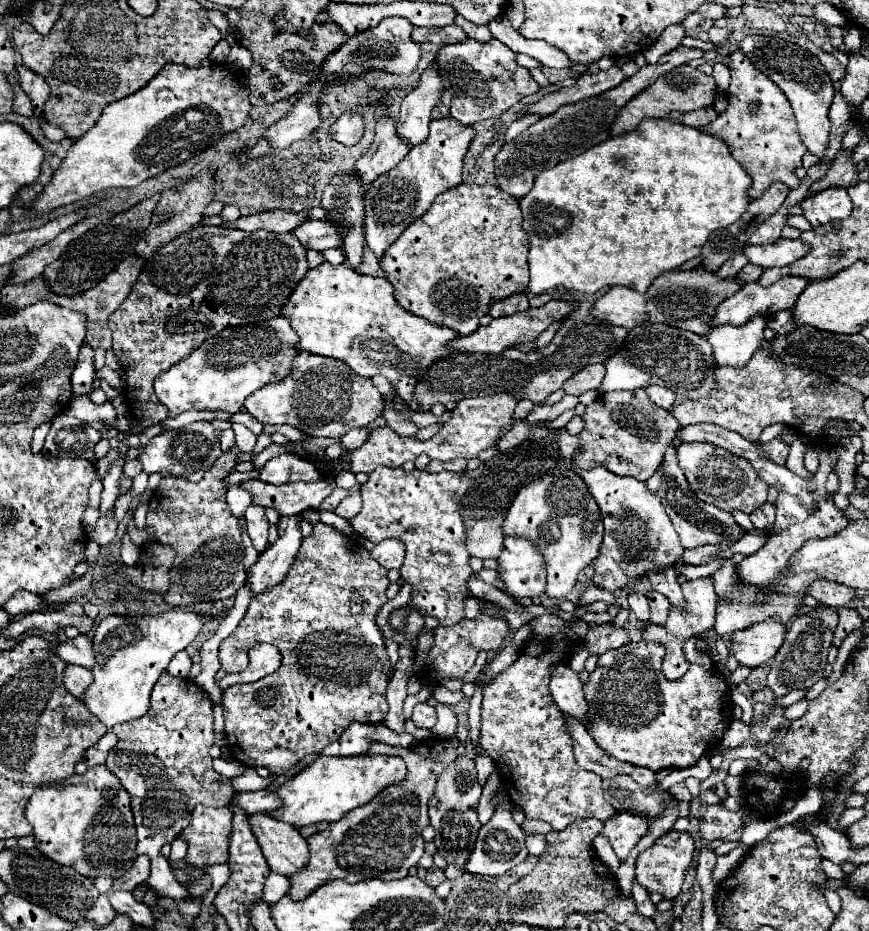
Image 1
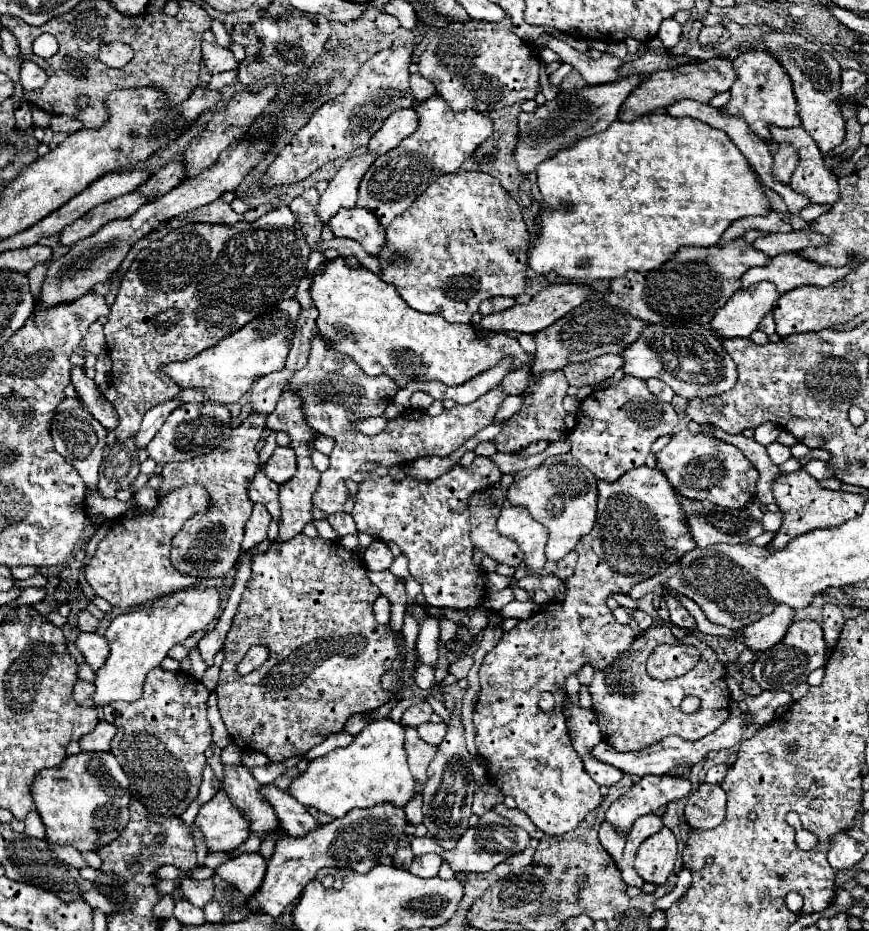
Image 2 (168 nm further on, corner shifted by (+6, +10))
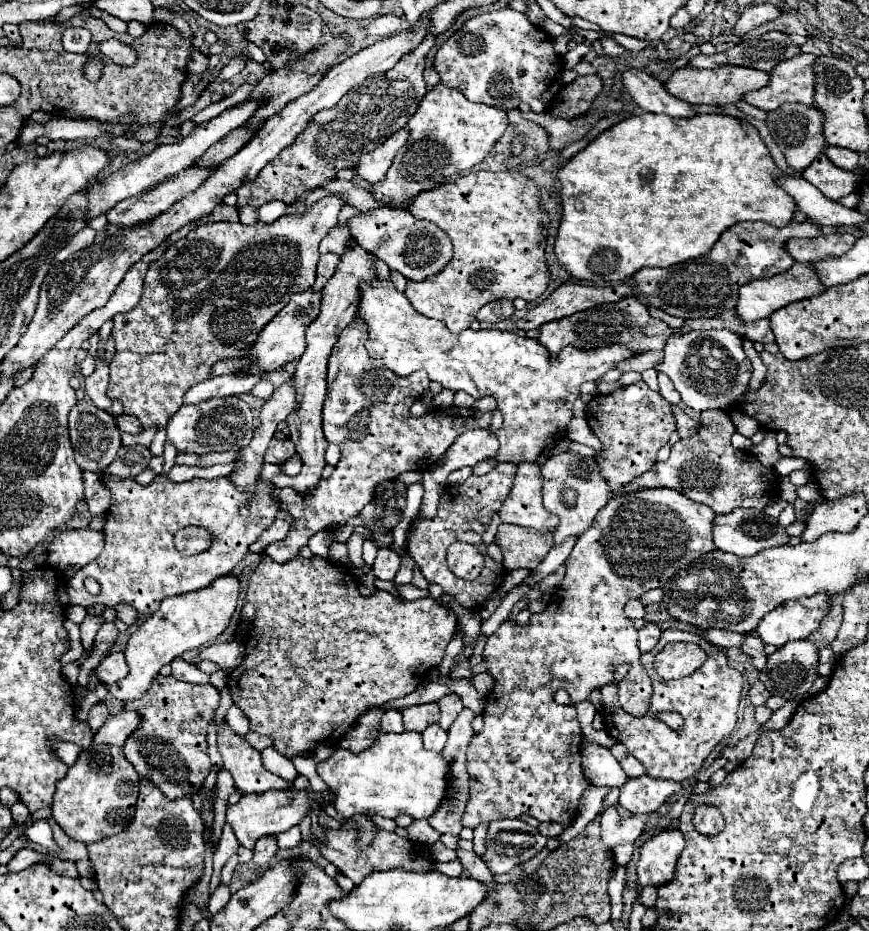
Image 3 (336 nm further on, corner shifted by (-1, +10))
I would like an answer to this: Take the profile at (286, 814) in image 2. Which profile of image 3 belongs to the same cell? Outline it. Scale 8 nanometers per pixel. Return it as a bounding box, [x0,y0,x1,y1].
[312,829,434,887]

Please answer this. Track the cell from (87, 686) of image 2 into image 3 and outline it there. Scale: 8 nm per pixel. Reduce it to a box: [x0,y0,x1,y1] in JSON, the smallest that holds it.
[88,703,108,733]

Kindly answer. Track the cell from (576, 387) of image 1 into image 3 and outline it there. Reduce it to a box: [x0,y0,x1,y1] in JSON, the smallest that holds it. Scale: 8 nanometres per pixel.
[618,351,662,371]

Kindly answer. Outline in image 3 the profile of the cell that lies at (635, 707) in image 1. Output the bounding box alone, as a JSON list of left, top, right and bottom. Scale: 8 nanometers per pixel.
[602,629,742,781]

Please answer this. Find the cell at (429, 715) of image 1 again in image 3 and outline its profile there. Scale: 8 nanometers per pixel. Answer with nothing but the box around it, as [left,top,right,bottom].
[402,703,440,733]

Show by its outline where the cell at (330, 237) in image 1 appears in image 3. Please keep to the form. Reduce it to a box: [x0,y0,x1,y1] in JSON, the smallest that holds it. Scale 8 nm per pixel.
[348,207,452,281]

